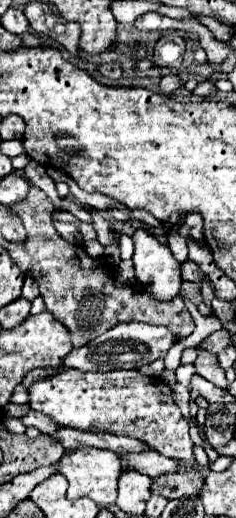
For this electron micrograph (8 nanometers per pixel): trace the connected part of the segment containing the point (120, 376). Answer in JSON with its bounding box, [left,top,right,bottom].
[29,367,205,501]

